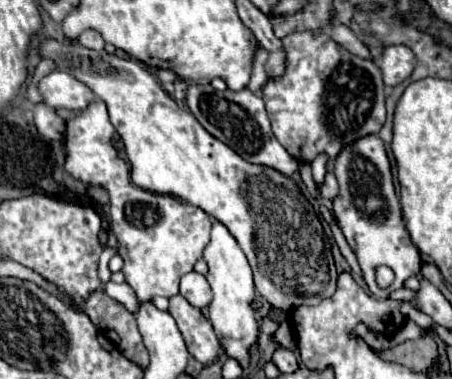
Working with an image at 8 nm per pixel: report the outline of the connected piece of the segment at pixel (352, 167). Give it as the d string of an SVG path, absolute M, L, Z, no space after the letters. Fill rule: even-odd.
M366 135L346 145L334 159L334 175L340 183L340 193L332 199L334 215L342 227L346 241L358 257L366 285L376 297L386 299L388 291L400 289L408 277L420 273L422 259L402 219L402 209L394 191L390 159L386 155L384 141L378 135ZM378 265L386 265L396 273L396 279L388 289L380 289L374 281L374 269Z

